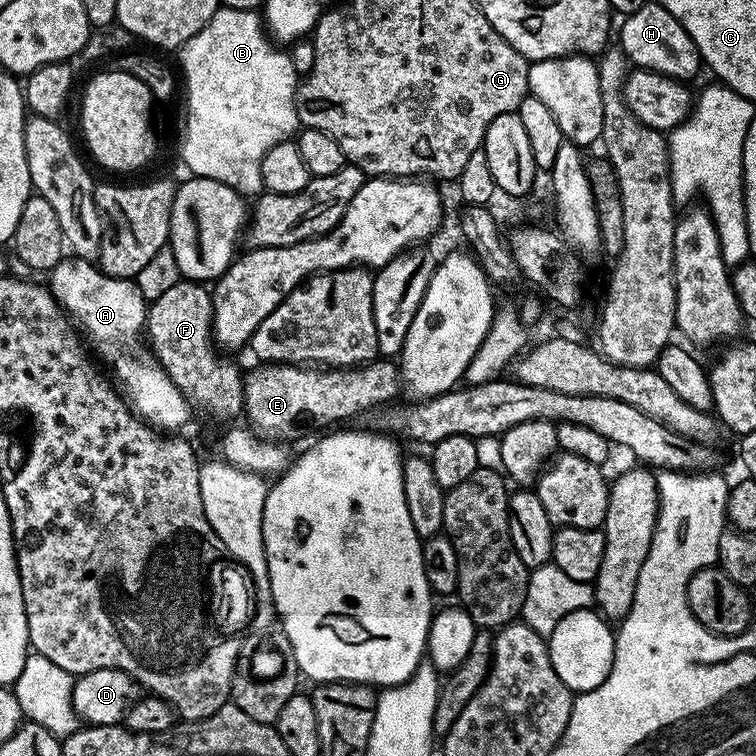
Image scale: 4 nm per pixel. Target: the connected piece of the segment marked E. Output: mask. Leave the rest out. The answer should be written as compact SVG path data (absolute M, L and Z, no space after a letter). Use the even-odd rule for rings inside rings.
M388 358L369 360L355 368L267 362L256 367L260 368L244 376L243 415L248 416L247 423L253 432L277 442L294 439L308 420L334 426L338 420L348 420L359 412L371 413L381 406L391 405L395 401L392 399L402 392L399 367Z

